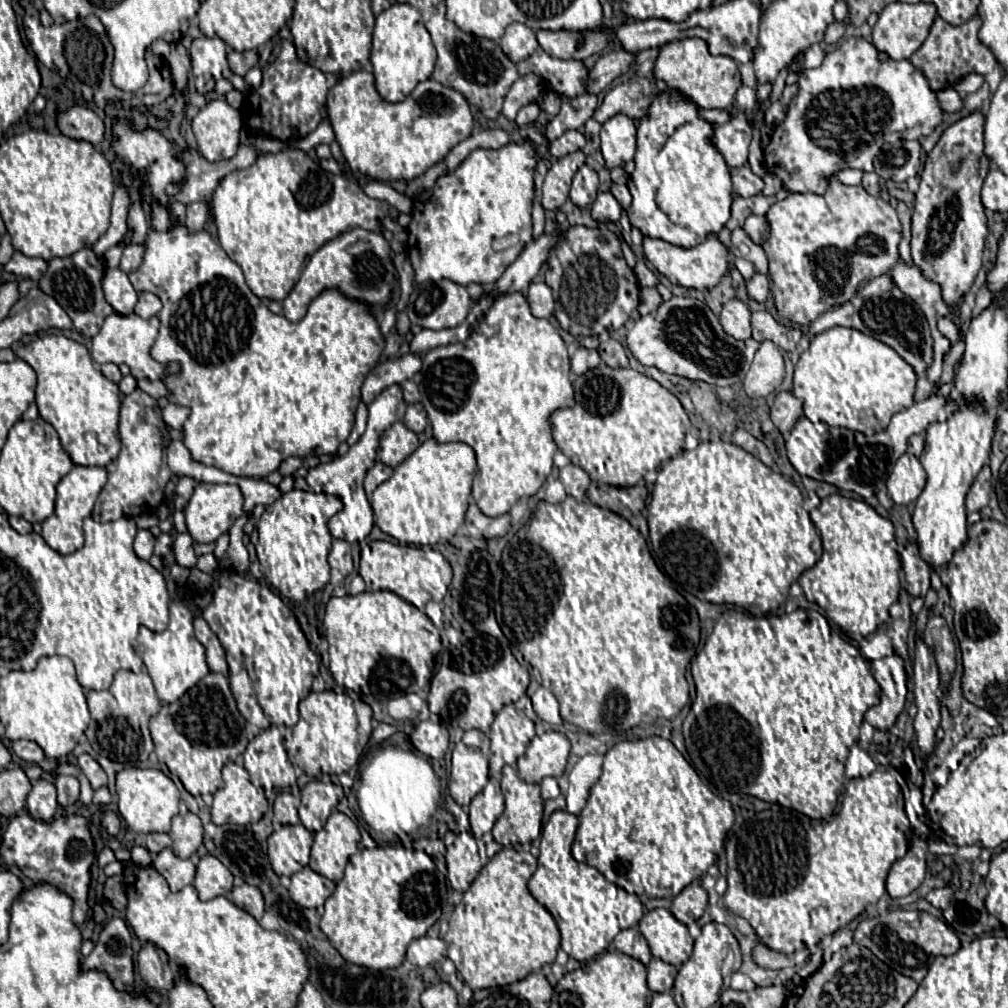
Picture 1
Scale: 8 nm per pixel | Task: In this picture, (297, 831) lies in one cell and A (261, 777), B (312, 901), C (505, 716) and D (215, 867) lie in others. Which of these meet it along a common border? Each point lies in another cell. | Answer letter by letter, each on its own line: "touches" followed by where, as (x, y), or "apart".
A: apart
B: touches (299, 870)
C: apart
D: apart

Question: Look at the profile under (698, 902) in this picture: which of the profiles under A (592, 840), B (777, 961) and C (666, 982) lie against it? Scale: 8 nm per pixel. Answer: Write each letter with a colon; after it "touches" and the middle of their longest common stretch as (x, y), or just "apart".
A: touches (685, 887)
B: apart
C: apart

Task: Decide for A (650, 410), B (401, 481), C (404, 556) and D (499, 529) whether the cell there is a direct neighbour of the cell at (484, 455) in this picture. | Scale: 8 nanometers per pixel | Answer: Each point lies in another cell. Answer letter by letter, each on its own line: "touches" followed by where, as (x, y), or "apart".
A: touches (561, 408)
B: touches (473, 451)
C: apart
D: touches (484, 513)

